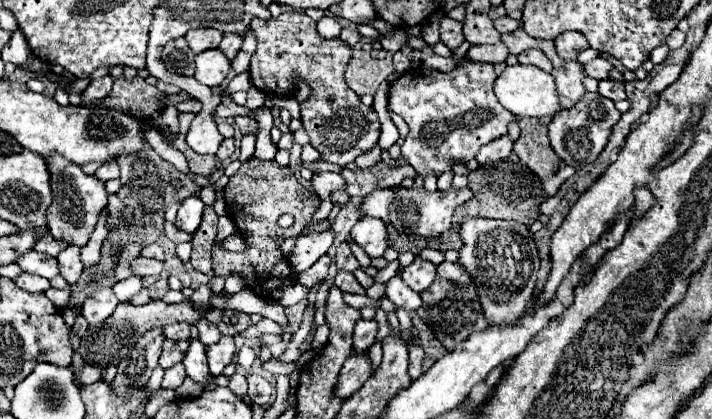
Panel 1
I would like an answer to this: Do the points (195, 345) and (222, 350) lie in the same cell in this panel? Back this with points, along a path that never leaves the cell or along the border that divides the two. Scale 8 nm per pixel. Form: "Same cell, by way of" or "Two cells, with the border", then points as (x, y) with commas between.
Two cells, with the border (205, 345), (207, 363), (210, 372), (212, 374), (215, 374), (216, 376), (222, 375)

